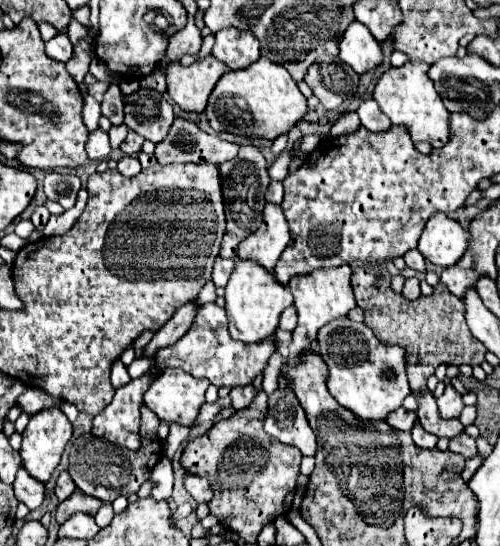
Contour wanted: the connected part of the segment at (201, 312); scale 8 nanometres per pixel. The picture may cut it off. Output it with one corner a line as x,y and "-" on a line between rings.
205,304
197,310
193,328
189,328
189,332
183,338
177,340
177,344
161,348
155,354
155,358
157,358
155,368
163,370
163,368
179,366
195,378
207,378
217,388
221,388
221,386
235,388
235,386
251,384
253,378
259,372
263,372
263,368
267,366
273,352
275,352
275,338
261,340
257,344
241,344
239,340
233,340
227,330
225,310
219,308
217,304

